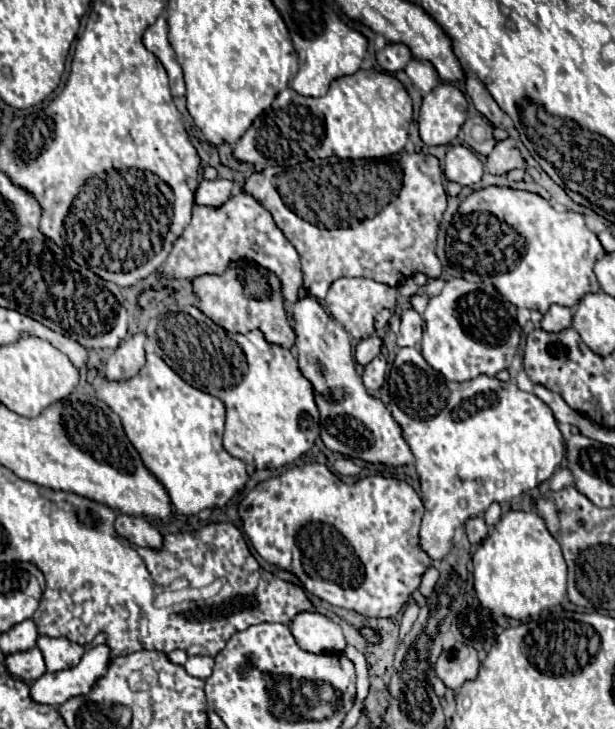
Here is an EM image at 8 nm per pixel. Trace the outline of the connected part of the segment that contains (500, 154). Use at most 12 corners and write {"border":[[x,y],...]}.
{"border":[[515,140],[497,142],[487,156],[491,174],[507,174],[525,164]]}

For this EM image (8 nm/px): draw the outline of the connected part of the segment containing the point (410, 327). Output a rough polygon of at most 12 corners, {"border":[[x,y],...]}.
{"border":[[411,308],[401,314],[397,344],[417,346],[423,316]]}

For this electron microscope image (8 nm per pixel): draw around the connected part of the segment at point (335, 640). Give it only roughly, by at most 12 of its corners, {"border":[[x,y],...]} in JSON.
{"border":[[301,612],[291,624],[305,652],[343,652],[337,622]]}

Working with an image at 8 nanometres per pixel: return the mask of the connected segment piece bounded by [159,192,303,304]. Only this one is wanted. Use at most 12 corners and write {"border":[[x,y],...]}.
{"border":[[245,192],[193,220],[159,272],[171,280],[247,262],[303,288],[297,250]]}

